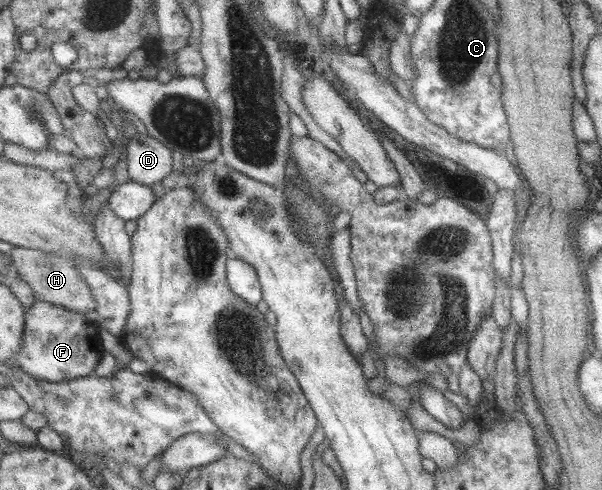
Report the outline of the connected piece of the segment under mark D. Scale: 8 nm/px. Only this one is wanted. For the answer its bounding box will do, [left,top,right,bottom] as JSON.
[127,134,173,185]

